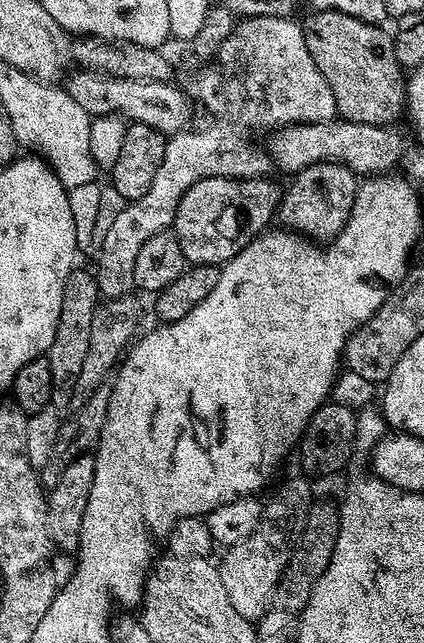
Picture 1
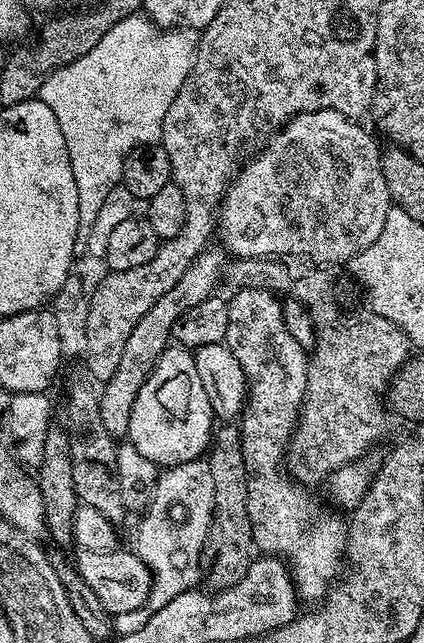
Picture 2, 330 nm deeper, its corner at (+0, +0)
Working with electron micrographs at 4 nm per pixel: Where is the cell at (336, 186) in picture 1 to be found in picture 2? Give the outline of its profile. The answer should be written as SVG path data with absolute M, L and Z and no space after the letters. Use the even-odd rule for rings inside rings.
M237 288L231 295L227 297L230 323L226 326L224 343L228 345L234 358L238 358L238 366L242 366L242 374L248 383L248 399L238 427L242 442L242 458L246 462L246 510L252 523L252 542L257 553L280 557L287 563L301 601L320 602L327 597L328 589L337 583L341 575L340 560L342 564L346 556L348 526L345 517L339 511L331 507L323 508L302 485L295 484L284 473L283 464L288 446L292 442L292 434L296 431L296 425L300 423L300 408L304 405L310 356L305 348L294 342L294 334L290 334L286 326L284 306L277 293L269 292L267 288Z

